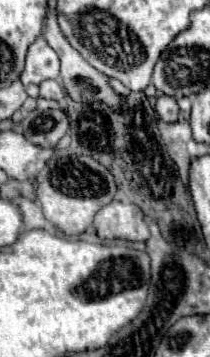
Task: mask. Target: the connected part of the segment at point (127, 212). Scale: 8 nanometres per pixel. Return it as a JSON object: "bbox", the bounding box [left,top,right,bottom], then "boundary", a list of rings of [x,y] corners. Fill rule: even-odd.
{"bbox":[94,200,150,242],"boundary":[[[112,200],[96,214],[94,228],[100,238],[124,238],[132,242],[150,238],[144,210],[138,204],[118,200]]]}

